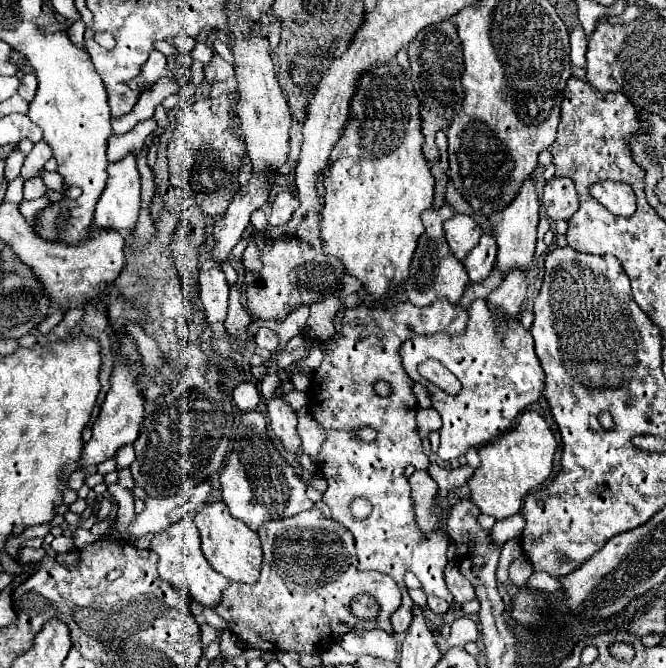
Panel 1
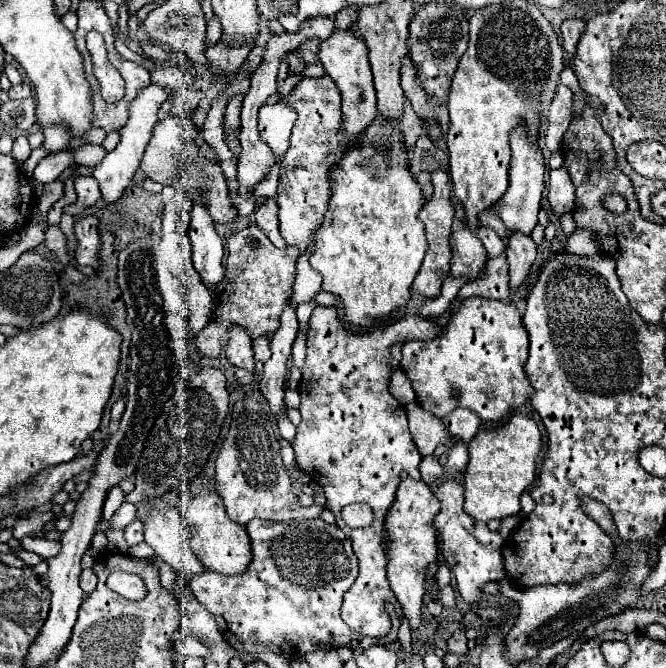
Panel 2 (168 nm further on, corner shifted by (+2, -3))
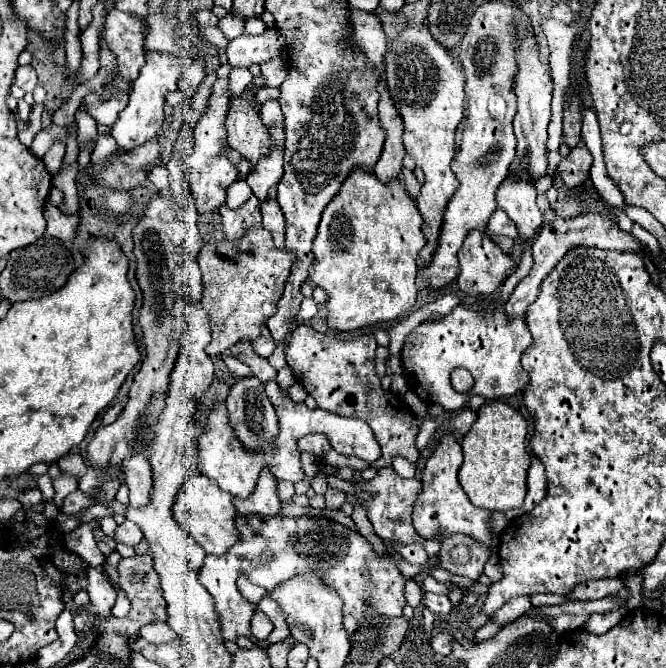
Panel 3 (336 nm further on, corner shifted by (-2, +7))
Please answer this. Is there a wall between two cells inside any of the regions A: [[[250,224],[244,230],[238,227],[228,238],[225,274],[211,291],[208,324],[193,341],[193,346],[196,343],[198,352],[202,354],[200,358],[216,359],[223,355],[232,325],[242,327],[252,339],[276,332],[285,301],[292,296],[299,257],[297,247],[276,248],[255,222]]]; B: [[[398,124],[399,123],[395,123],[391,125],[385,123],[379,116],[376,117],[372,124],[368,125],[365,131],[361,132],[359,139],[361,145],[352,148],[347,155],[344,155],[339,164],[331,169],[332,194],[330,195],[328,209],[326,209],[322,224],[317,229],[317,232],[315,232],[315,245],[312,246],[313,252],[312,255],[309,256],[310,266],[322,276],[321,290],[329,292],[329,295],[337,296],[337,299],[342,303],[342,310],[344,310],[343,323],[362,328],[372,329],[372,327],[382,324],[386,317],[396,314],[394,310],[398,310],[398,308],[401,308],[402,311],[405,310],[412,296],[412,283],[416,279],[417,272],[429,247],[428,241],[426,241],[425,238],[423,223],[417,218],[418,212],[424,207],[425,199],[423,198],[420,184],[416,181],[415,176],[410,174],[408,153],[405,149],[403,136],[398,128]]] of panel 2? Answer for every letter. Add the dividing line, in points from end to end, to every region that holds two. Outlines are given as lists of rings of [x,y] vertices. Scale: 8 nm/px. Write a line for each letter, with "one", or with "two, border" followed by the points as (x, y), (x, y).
A: one
B: one

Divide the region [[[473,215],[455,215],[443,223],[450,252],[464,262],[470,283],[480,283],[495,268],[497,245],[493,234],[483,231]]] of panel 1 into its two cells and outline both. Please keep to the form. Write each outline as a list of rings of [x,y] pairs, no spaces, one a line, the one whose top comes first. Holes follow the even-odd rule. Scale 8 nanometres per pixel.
[[[455,213],[451,219],[443,223],[444,236],[450,247],[450,252],[462,262],[485,233],[474,218],[473,215]]]
[[[483,233],[476,247],[463,261],[470,283],[480,283],[490,276],[490,272],[495,268],[496,256],[497,245],[493,234]]]

